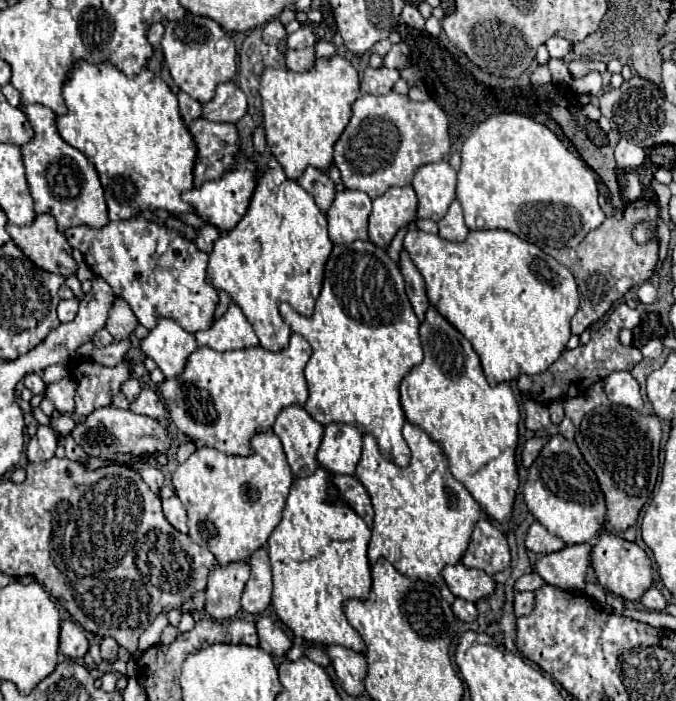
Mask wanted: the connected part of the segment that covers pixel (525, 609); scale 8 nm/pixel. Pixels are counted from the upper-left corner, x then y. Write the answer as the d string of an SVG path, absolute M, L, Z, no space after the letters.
M516 593L516 599L514 599L516 617L528 615L532 609L534 609L534 593Z

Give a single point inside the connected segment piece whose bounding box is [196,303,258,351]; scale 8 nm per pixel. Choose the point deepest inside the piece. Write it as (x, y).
(232, 331)

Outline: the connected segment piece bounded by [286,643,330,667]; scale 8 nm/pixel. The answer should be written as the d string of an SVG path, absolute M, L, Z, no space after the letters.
M310 643L300 645L300 647L298 647L298 645L292 645L286 657L288 657L290 661L294 661L294 659L298 659L298 657L308 657L310 661L314 661L314 663L318 663L318 665L322 665L322 667L326 667L326 665L330 663L326 651L324 651L322 647L318 647L318 645L310 645Z

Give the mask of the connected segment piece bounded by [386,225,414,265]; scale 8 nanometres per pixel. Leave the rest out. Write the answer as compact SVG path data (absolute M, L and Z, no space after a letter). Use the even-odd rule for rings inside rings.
M410 225L410 227L406 227L406 229L402 229L402 231L398 231L396 235L394 235L394 239L392 239L392 243L390 243L390 247L386 249L386 253L390 255L390 259L398 265L400 263L400 251L402 251L402 239L404 239L404 235L406 235L406 231L408 229L412 229L414 225Z

